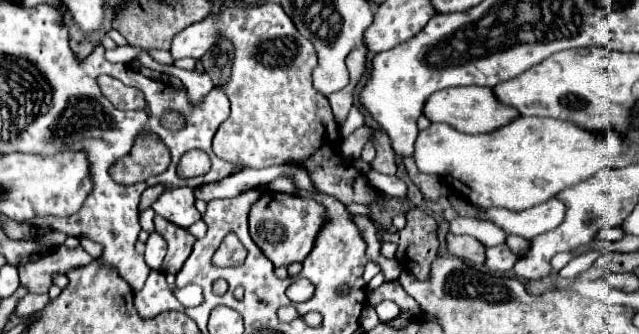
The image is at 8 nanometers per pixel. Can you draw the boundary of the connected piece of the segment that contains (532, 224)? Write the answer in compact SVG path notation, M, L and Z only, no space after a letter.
M551 198L539 206L515 212L505 208L489 208L485 216L503 228L507 234L517 234L527 240L557 228L565 218L565 204L557 198Z

